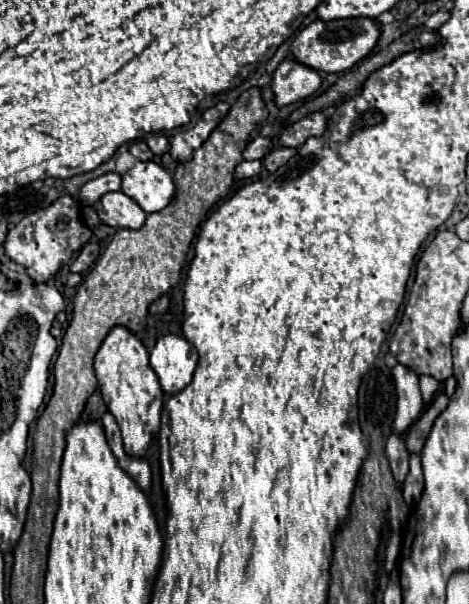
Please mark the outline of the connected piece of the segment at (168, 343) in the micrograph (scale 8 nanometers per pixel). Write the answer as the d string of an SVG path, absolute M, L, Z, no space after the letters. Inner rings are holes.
M175 334L161 336L151 350L151 368L159 376L161 390L167 394L181 392L193 378L197 366L197 350Z

